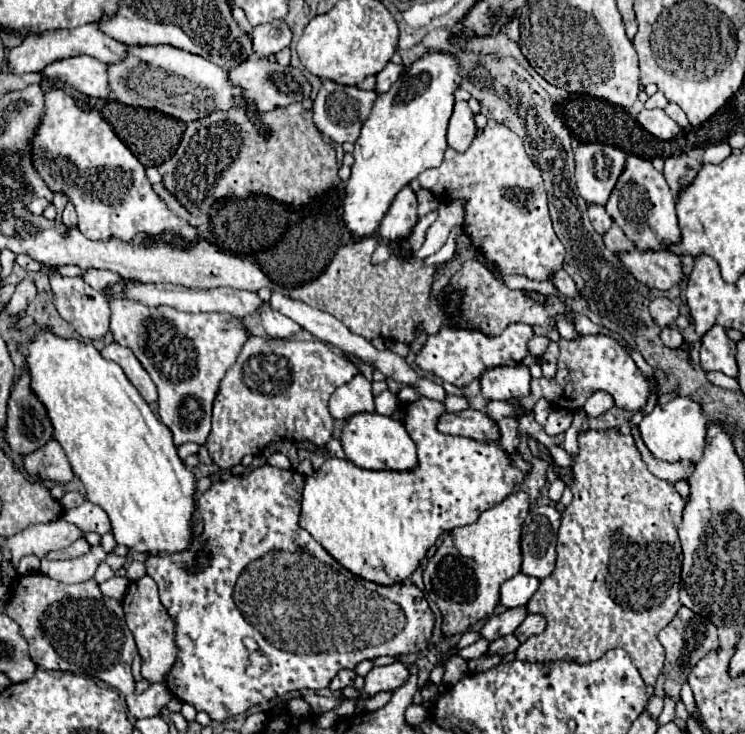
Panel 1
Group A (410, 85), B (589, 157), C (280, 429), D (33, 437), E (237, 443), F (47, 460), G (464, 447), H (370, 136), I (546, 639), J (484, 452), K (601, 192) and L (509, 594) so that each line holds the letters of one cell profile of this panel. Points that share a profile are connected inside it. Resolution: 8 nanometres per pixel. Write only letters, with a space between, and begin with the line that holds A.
A H
B K
C E
D
F
G J
I
L

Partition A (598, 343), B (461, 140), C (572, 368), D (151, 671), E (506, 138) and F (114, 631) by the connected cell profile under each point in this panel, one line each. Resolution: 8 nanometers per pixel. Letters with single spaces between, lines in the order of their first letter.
A C
B
D
E
F

